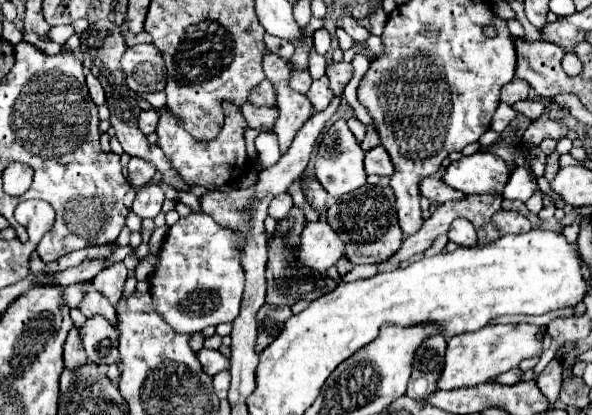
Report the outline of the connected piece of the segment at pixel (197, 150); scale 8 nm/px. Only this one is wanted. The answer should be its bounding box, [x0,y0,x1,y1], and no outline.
[156,102,246,188]

